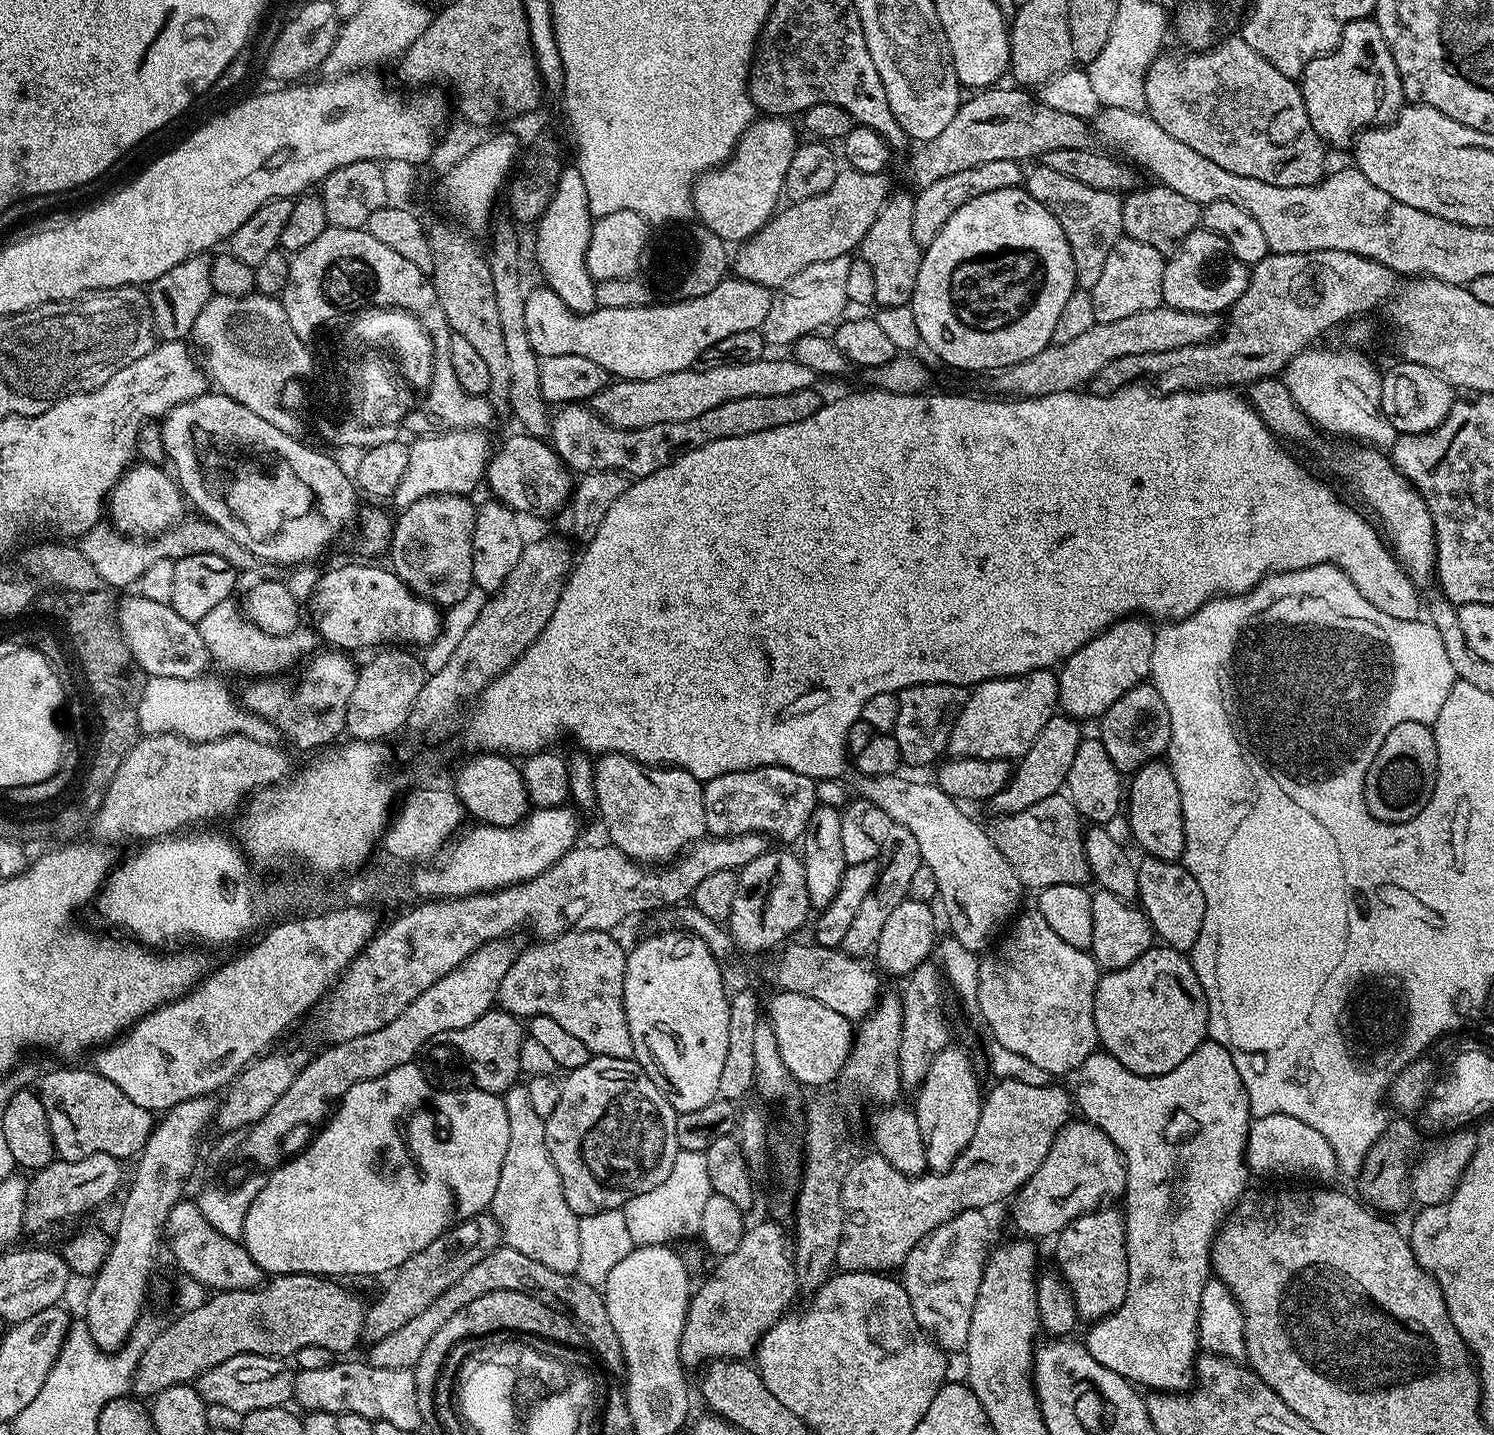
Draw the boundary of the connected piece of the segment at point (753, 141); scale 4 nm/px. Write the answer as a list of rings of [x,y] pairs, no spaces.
[[[759,117],[736,144],[731,159],[696,181],[692,192],[693,211],[699,216],[699,223],[718,234],[725,243],[743,243],[775,215],[783,195],[786,171],[798,147],[791,124],[785,117]]]

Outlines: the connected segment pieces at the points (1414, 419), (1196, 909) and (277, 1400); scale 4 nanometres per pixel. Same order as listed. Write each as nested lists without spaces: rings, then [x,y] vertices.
[[[1399,362],[1380,381],[1380,411],[1398,434],[1422,434],[1434,430],[1450,414],[1454,389],[1434,370],[1421,364]]]
[[[1145,855],[1143,859],[1144,861],[1139,861],[1136,869],[1139,907],[1142,909],[1144,915],[1147,916],[1153,933],[1159,939],[1161,936],[1164,939],[1161,941],[1167,947],[1173,948],[1175,952],[1191,953],[1194,942],[1198,942],[1198,934],[1202,930],[1202,918],[1206,914],[1206,898],[1202,898],[1202,886],[1198,886],[1194,874],[1190,874],[1183,863],[1158,860],[1155,856],[1150,855]]]
[[[238,1354],[234,1358],[226,1358],[226,1362],[214,1366],[209,1372],[203,1372],[194,1387],[205,1404],[217,1404],[228,1412],[243,1414],[259,1408],[282,1408],[294,1396],[294,1372],[284,1364],[287,1363],[283,1359],[274,1356]]]

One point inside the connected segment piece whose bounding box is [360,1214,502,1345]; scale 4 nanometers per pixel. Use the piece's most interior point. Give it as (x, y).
(423, 1276)

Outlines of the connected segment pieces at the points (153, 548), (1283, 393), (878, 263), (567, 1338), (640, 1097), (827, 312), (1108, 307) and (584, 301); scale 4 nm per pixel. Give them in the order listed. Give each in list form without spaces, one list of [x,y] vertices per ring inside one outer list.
[[[185,518],[173,528],[168,528],[159,536],[151,538],[126,536],[123,532],[116,531],[111,523],[101,522],[79,537],[78,547],[82,550],[82,554],[86,554],[86,558],[90,558],[91,564],[98,569],[101,581],[112,590],[124,588],[127,584],[135,585],[139,581],[142,570],[146,570],[146,566],[152,565],[158,558],[170,558],[177,561],[190,554],[218,554],[218,558],[226,558],[226,562],[230,562],[237,570],[243,570],[254,564],[252,555],[236,544],[234,538],[226,530],[222,530],[209,520],[195,519]]]
[[[1283,379],[1255,380],[1253,384],[1247,385],[1246,399],[1272,433],[1280,438],[1286,436],[1298,444],[1309,444],[1318,455],[1328,459],[1329,466],[1342,479],[1349,480],[1364,495],[1365,502],[1380,515],[1384,522],[1383,531],[1390,540],[1392,535],[1395,555],[1404,565],[1411,583],[1412,580],[1416,584],[1433,583],[1436,575],[1436,531],[1430,506],[1426,506],[1419,489],[1397,470],[1396,465],[1381,449],[1375,446],[1357,446],[1352,442],[1341,443],[1344,444],[1341,448],[1328,444],[1329,437],[1317,430],[1312,419],[1297,406]]]
[[[911,191],[900,192],[882,206],[874,226],[866,230],[858,252],[874,273],[874,298],[880,308],[911,305],[914,286],[920,283],[918,270],[922,249],[914,242],[914,196]]]
[[[494,1290],[490,1294],[482,1294],[482,1298],[474,1298],[474,1302],[462,1306],[462,1310],[458,1310],[452,1318],[447,1319],[430,1337],[426,1350],[422,1350],[422,1358],[418,1358],[415,1368],[412,1369],[420,1401],[428,1402],[435,1392],[437,1395],[444,1364],[448,1360],[449,1352],[456,1345],[461,1344],[463,1340],[469,1340],[472,1336],[496,1334],[499,1328],[505,1328],[504,1332],[508,1334],[540,1336],[542,1339],[552,1340],[558,1345],[575,1345],[576,1339],[579,1341],[582,1336],[580,1329],[568,1315],[544,1304],[528,1292]]]
[[[592,1056],[586,1062],[586,1066],[578,1066],[578,1070],[567,1073],[563,1077],[560,1089],[562,1098],[558,1098],[558,1107],[554,1109],[554,1114],[546,1117],[544,1122],[546,1146],[550,1150],[550,1158],[554,1162],[554,1166],[558,1170],[558,1178],[562,1178],[562,1194],[566,1194],[566,1202],[570,1202],[570,1210],[574,1210],[577,1216],[583,1217],[612,1209],[623,1209],[624,1203],[630,1197],[646,1194],[646,1190],[654,1190],[654,1186],[660,1185],[669,1176],[671,1168],[674,1167],[674,1158],[681,1152],[676,1137],[678,1114],[672,1109],[670,1102],[662,1094],[662,1090],[658,1090],[658,1086],[654,1086],[654,1082],[644,1073],[642,1066],[637,1064],[635,1059]]]
[[[839,256],[830,262],[816,262],[806,266],[778,289],[775,289],[770,311],[761,328],[767,345],[784,346],[796,342],[802,335],[821,331],[822,327],[833,325],[849,305],[846,298],[847,273],[851,257]]]
[[[1121,235],[1120,240],[1114,242],[1114,250],[1106,254],[1106,266],[1102,275],[1090,289],[1097,324],[1118,322],[1118,318],[1130,318],[1130,314],[1142,314],[1142,310],[1161,307],[1164,304],[1162,278],[1165,263],[1165,253],[1154,250],[1154,246],[1146,246],[1146,242]]]
[[[572,164],[565,165],[560,172],[554,198],[535,225],[534,254],[544,278],[543,283],[554,290],[566,306],[580,315],[590,313],[596,308],[596,283],[589,274],[586,262],[593,221],[586,184],[580,169]]]

